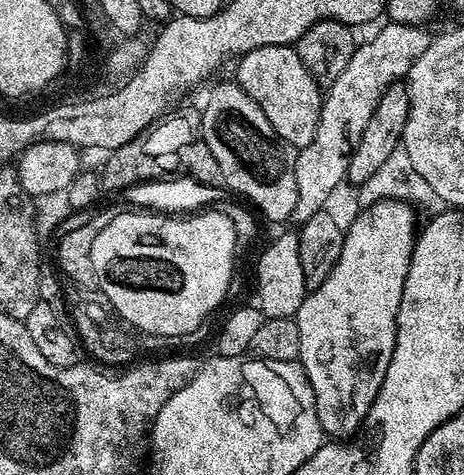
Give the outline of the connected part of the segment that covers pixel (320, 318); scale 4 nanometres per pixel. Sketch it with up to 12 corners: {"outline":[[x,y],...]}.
{"outline":[[415,207],[362,208],[300,304],[323,435],[363,429],[396,344]]}

